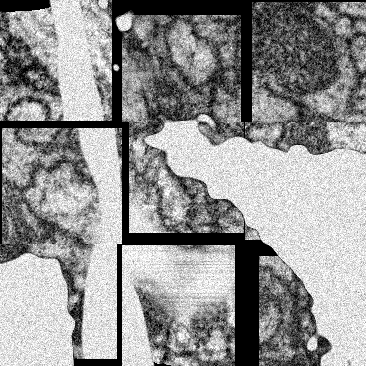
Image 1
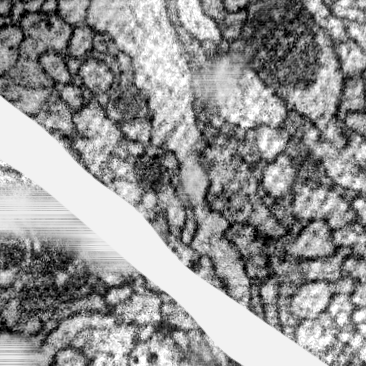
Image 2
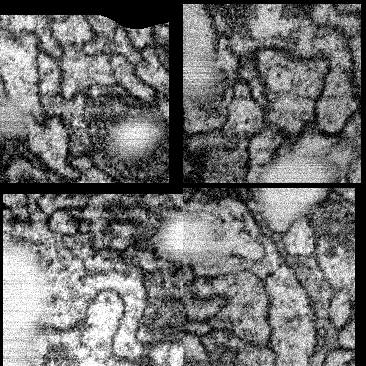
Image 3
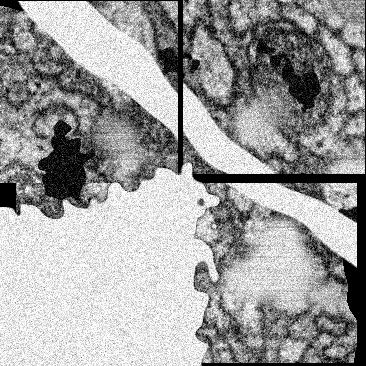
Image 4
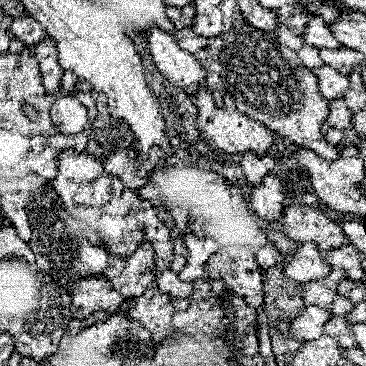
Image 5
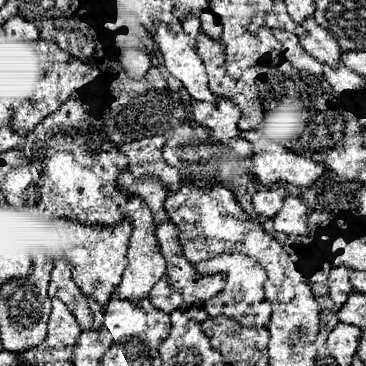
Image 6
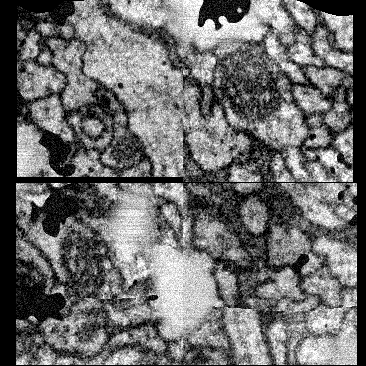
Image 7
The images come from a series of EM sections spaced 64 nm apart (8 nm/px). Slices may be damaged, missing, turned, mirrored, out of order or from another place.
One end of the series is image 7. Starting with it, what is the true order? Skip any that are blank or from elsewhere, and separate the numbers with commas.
7, 2, 5, 1, 4, 3, 6

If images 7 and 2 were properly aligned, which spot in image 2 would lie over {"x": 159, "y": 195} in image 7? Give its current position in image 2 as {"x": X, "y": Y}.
{"x": 158, "y": 145}

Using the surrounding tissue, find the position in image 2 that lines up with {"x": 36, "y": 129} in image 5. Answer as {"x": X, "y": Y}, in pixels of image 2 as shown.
{"x": 63, "y": 85}

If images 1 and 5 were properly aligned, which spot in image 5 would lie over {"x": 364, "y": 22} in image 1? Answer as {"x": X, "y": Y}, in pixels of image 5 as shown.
{"x": 337, "y": 56}

